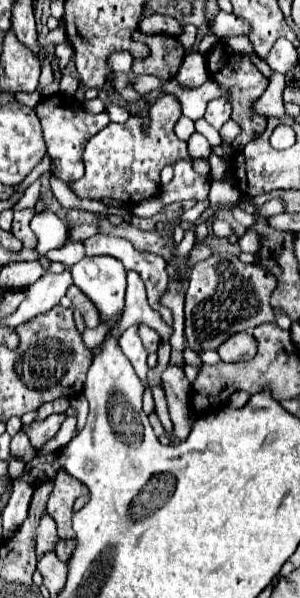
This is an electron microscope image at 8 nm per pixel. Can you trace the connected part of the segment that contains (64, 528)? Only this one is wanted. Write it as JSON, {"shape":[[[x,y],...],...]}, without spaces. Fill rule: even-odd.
{"shape":[[[60,470],[56,474],[54,490],[48,498],[46,512],[54,518],[60,538],[72,538],[74,536],[74,530],[72,530],[72,504],[78,496],[82,496],[86,492],[88,492],[86,486],[82,482],[78,482],[76,478],[68,476],[68,472]]]}

